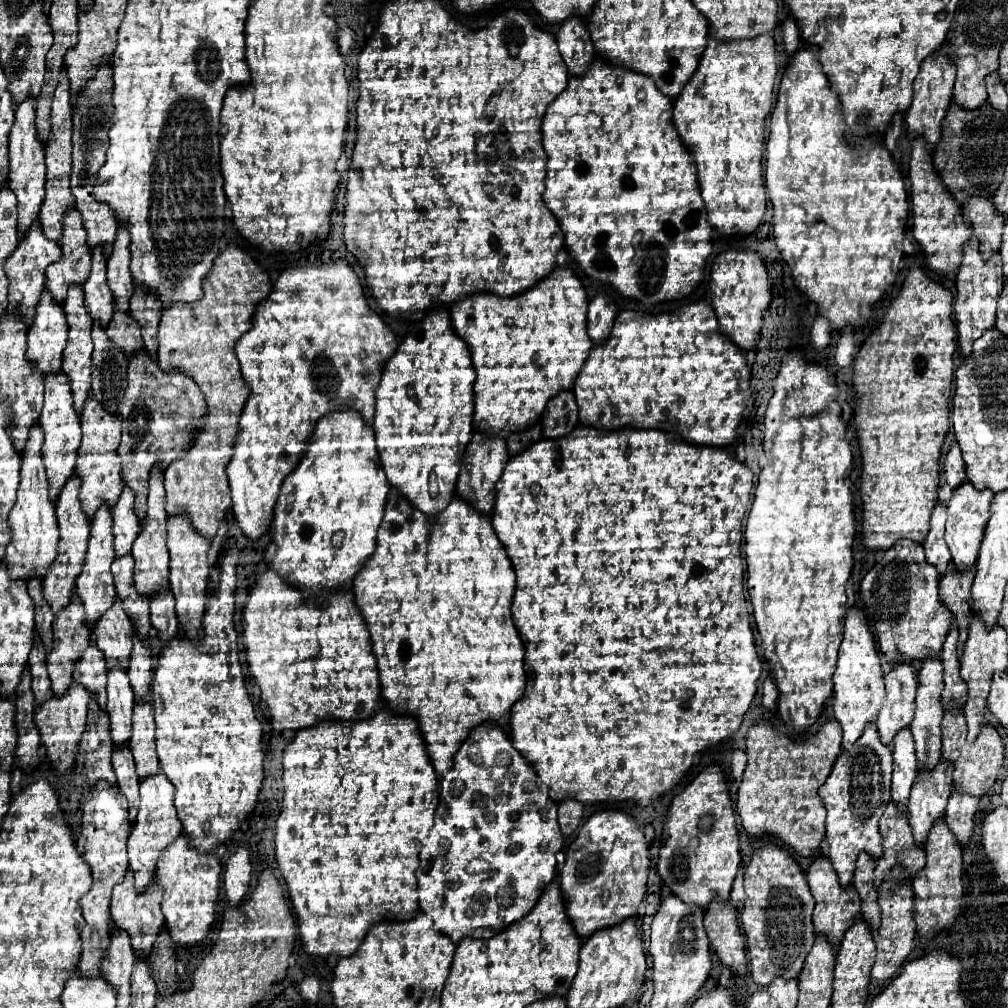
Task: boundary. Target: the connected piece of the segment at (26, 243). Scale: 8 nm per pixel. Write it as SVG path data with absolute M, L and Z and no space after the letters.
M33 223L27 235L21 235L19 245L15 249L15 253L7 259L5 267L7 267L7 277L11 279L9 285L9 307L15 307L15 303L19 303L23 307L23 319L27 319L27 327L31 327L31 315L35 315L35 303L39 303L39 291L43 291L45 287L45 269L55 263L55 259L59 259L61 249L57 243L51 243L43 231L41 231L41 223Z

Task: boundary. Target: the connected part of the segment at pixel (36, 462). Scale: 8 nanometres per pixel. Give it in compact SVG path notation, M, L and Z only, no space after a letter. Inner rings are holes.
M35 425L31 429L31 437L29 437L25 453L23 453L17 501L9 513L9 527L11 527L13 539L7 547L5 563L9 567L11 579L23 579L23 581L29 581L31 577L43 579L59 551L57 549L59 529L57 529L55 505L49 501L49 481L47 481L43 459L41 459L41 445L43 445L43 431L39 425Z

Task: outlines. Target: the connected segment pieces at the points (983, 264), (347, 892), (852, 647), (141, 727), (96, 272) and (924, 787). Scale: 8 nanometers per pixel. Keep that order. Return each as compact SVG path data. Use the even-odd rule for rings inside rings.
M971 239L971 243L965 245L963 249L963 261L957 273L957 299L953 309L961 357L971 353L975 339L979 339L987 329L995 327L995 309L1001 289L1003 289L1003 271L999 263L999 253L995 253L989 261L983 261L977 249L977 239Z
M383 703L383 707L373 713L371 719L365 721L321 721L315 727L303 729L295 733L295 739L287 745L283 751L283 805L281 813L277 817L275 827L275 859L277 867L287 883L287 891L291 897L293 911L297 915L299 935L303 941L303 949L313 957L327 959L329 955L345 957L353 955L359 949L359 943L365 939L369 927L373 927L379 921L403 921L413 919L417 915L417 877L415 871L421 865L419 859L419 845L429 837L429 831L433 827L439 797L437 797L437 777L433 771L433 765L427 757L427 749L423 743L423 737L417 729L417 721L407 715L391 713L391 709Z
M849 609L847 613L845 637L839 649L833 683L835 683L833 711L835 711L835 719L841 723L843 729L843 751L849 751L853 743L863 735L865 727L877 719L885 695L881 657L875 649L875 639L867 627L867 619L861 613L861 609Z
M137 703L133 709L133 735L129 749L135 759L139 781L159 773L159 759L155 753L155 721L149 703Z
M101 247L93 251L93 267L83 291L85 291L85 307L93 323L103 323L105 329L115 309L113 309L111 289L107 287L107 267L105 267L105 257L101 253Z
M941 761L933 771L919 771L907 805L907 819L913 829L915 845L923 847L937 819L945 815L951 795L951 763Z

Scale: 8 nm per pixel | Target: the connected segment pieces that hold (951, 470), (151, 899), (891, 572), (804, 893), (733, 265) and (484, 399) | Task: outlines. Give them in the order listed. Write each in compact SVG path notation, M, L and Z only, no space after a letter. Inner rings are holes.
M957 443L951 445L947 457L945 457L945 465L943 465L943 475L945 475L945 483L955 489L959 485L963 485L965 477L965 463L961 459L961 449Z
M127 871L125 881L113 887L113 897L111 897L111 915L115 921L117 929L123 929L129 933L131 937L131 947L135 955L149 955L155 939L159 935L159 931L165 925L165 917L161 913L161 889L157 887L157 883L153 881L151 887L147 889L147 893L139 895L135 893L135 885L133 885L133 873Z
M901 539L889 551L885 551L881 563L877 563L873 571L869 571L869 575L863 577L859 587L859 599L863 601L871 629L875 629L879 651L885 655L889 663L909 663L909 661L925 661L925 659L941 657L943 639L947 637L947 631L951 631L953 615L941 603L937 587L939 587L937 571L933 565L927 563L923 545L917 545L907 539Z
M765 845L763 849L753 853L751 863L745 867L743 885L745 885L747 897L743 901L739 919L741 919L741 927L745 931L745 937L747 937L753 981L761 987L767 987L767 983L771 983L775 977L797 979L813 943L815 943L815 933L813 933L813 923L811 923L815 899L809 891L809 885L805 881L801 867L795 863L795 859L785 849L779 849L777 845Z
M723 251L715 257L711 267L711 305L719 319L719 331L733 339L739 349L753 351L757 347L757 337L763 327L763 311L771 302L771 283L767 269L757 253L753 251Z
M553 269L549 277L541 279L533 289L521 293L521 295L515 295L515 297L509 297L509 299L501 299L497 295L491 295L491 293L475 293L475 295L469 295L465 297L463 301L455 303L453 309L451 309L451 317L453 317L453 329L455 333L467 343L469 351L471 351L471 361L473 361L473 369L477 373L477 379L475 379L475 385L473 385L473 391L475 391L475 415L473 415L473 427L475 431L483 431L483 435L499 435L501 439L507 439L511 433L515 431L525 431L529 429L531 425L535 425L547 405L549 399L553 399L555 395L559 395L559 391L571 391L573 385L575 385L575 375L579 375L579 367L583 367L583 363L587 361L587 355L593 347L589 335L587 335L587 295L583 291L583 285L581 281L575 277L575 273L571 269Z

